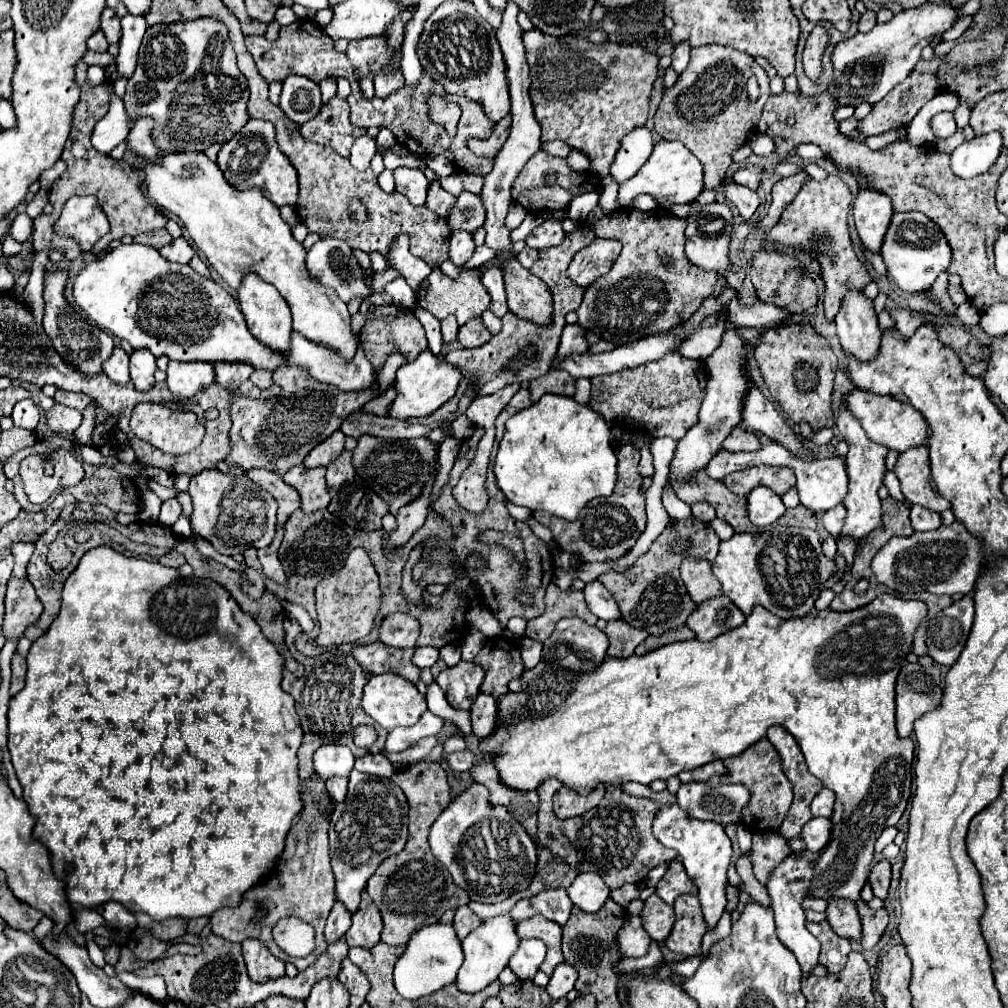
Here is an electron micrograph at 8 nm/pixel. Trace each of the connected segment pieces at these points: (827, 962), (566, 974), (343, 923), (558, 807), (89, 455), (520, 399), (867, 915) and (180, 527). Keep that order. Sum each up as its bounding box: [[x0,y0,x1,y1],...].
[[807,921,851,973],[545,963,577,999],[325,903,351,943],[553,785,605,819],[73,444,105,465],[497,389,531,441],[857,901,889,949],[172,514,193,539]]

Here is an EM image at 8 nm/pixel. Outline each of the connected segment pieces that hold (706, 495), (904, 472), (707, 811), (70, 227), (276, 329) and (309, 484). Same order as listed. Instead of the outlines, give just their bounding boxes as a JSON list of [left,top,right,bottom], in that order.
[[675,471,755,533],[893,447,951,513],[677,783,751,853],[53,197,109,253],[237,273,293,355],[283,465,329,513]]

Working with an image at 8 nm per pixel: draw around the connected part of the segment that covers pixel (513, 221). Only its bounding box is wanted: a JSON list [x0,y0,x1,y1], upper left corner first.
[505,203,527,229]

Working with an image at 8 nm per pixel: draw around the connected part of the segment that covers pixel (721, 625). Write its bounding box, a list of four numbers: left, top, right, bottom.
[685,595,745,641]

